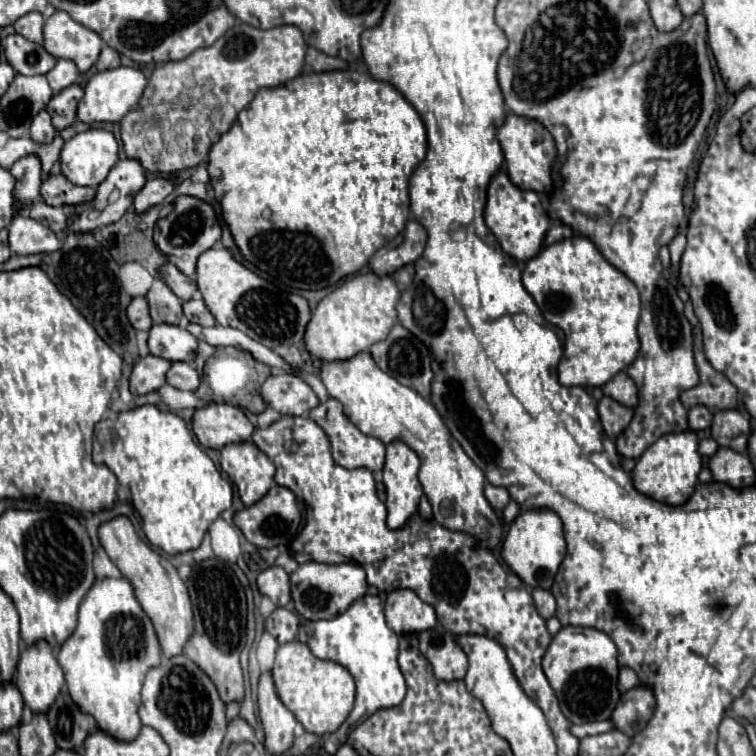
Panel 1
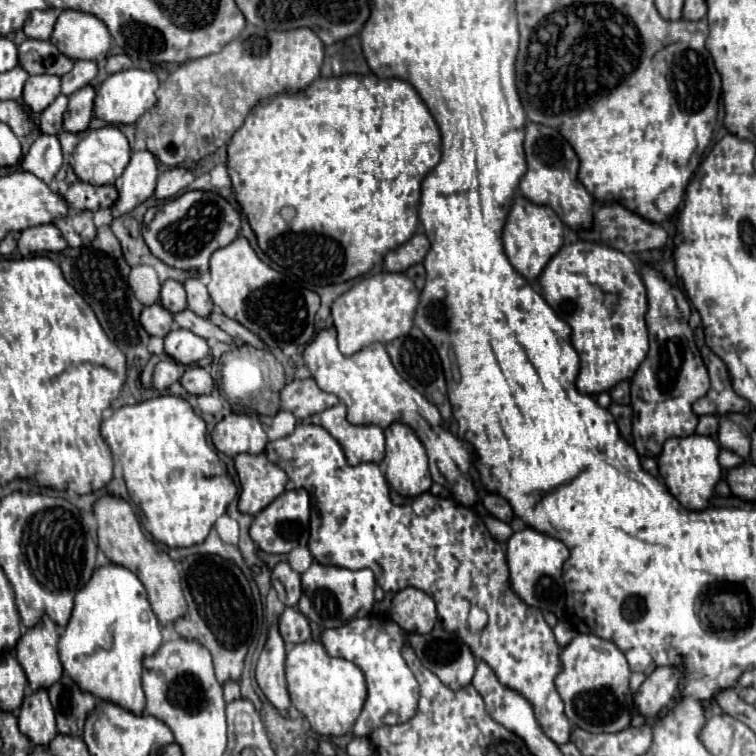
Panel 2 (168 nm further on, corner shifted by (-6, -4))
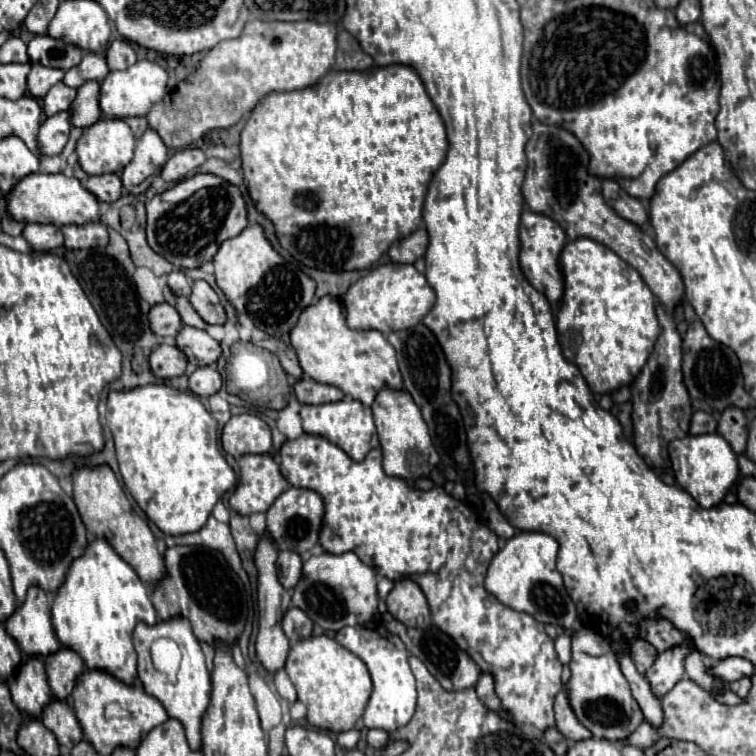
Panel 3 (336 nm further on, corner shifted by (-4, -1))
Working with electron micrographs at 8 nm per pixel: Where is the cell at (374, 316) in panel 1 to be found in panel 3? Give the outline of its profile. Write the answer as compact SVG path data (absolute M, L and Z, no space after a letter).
M386 263L358 279L342 297L342 305L346 309L350 329L376 329L386 337L392 331L418 325L434 305L434 291L414 265Z

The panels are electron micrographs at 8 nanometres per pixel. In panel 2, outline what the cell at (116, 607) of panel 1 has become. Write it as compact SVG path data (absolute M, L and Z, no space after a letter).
M108 562L104 566L98 566L92 572L92 578L74 596L72 616L60 634L58 652L64 672L68 676L74 676L74 680L78 680L82 688L90 688L90 692L94 692L94 696L98 698L110 696L110 700L118 700L118 704L126 704L126 708L134 708L134 712L144 712L144 690L140 682L142 658L152 656L160 648L160 644L160 622L150 608L144 584L128 568Z

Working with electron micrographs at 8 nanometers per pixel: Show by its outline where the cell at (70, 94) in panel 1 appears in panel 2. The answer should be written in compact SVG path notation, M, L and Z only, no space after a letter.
M88 84L82 90L74 92L68 102L68 110L64 116L64 130L80 134L88 128L92 120L92 108L94 108L94 88Z

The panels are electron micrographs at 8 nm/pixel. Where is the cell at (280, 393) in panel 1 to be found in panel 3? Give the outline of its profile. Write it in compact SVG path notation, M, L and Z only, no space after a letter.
M302 377L300 381L294 383L294 397L298 403L304 403L304 405L322 405L322 403L344 399L344 393L338 387L322 385L312 381L310 377Z

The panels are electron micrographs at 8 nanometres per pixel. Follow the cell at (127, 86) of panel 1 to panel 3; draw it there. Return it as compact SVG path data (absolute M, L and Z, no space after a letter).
M148 59L136 61L132 67L124 71L110 71L106 79L100 83L100 109L106 117L142 117L150 111L154 103L158 103L166 93L168 75L166 69Z

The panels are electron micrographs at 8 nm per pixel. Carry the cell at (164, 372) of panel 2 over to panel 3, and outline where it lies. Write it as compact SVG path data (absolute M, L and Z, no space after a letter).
M158 345L150 355L150 369L152 375L158 379L172 379L180 377L186 371L186 355L172 345Z

